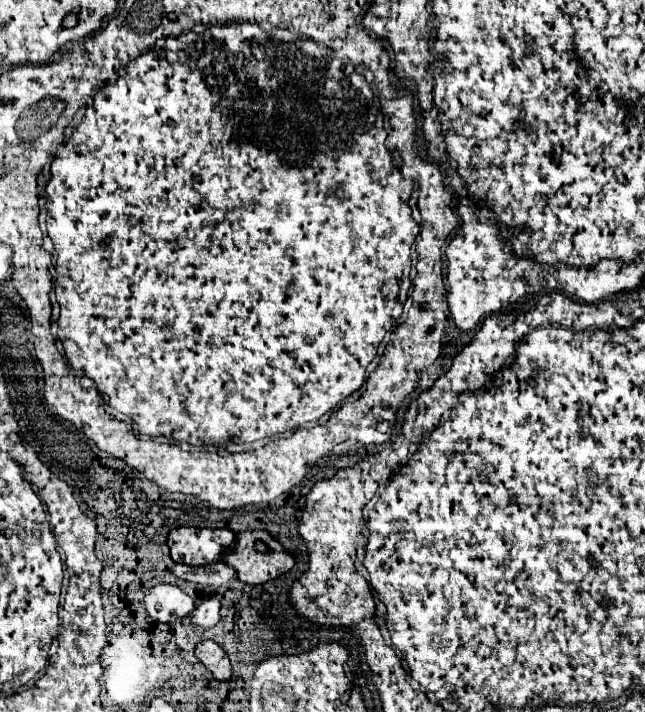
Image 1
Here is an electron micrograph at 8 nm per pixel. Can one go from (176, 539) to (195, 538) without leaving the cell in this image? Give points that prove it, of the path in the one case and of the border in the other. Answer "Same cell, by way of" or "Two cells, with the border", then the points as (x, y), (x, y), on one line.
Same cell, by way of (185, 537)

